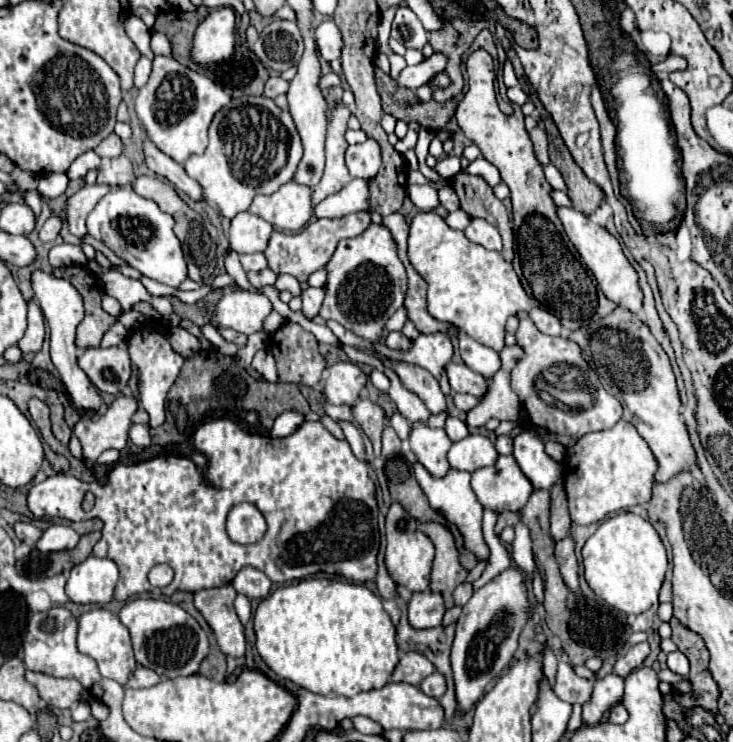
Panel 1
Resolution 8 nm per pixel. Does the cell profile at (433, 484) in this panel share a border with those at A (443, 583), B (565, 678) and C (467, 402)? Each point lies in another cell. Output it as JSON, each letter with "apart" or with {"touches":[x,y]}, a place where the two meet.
{"A":{"touches":[450,527]},"B":"apart","C":"apart"}

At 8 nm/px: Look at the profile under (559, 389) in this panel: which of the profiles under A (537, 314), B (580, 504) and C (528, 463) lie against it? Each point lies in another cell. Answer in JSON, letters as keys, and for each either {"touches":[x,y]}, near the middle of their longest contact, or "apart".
{"A":{"touches":[541,331]},"B":{"touches":[593,431]},"C":{"touches":[536,435]}}

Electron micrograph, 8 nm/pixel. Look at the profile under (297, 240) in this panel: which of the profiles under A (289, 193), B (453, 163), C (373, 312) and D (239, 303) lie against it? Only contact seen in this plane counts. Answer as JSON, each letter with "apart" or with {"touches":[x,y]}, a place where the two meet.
{"A":{"touches":[291,232]},"B":"apart","C":{"touches":[344,239]},"D":"apart"}

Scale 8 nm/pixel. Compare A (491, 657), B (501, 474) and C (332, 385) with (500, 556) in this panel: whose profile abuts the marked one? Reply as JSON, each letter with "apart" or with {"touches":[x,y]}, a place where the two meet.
{"A":{"touches":[491,579]},"B":{"touches":[491,511]},"C":"apart"}

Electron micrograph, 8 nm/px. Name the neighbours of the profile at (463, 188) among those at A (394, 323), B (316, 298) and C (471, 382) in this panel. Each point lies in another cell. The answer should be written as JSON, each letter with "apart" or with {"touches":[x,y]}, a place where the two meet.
{"A":"apart","B":"apart","C":"apart"}

